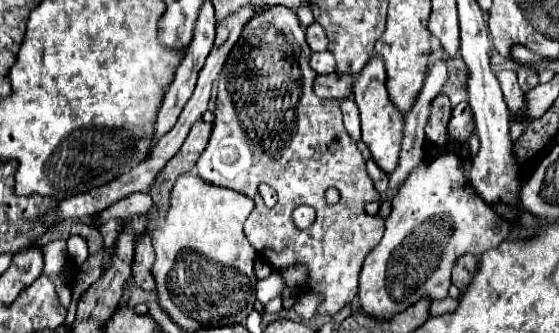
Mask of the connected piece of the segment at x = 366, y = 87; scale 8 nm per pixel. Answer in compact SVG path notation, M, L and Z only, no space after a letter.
M379 55L361 69L361 73L355 79L353 85L353 99L361 111L361 141L369 147L373 161L389 175L395 171L397 161L399 161L399 151L401 151L401 141L403 141L403 127L405 127L405 117L403 113L391 103L389 93L387 93L387 75L385 75L385 63Z

